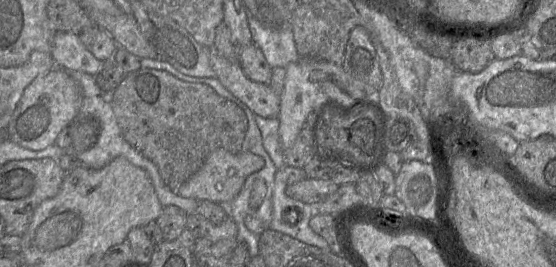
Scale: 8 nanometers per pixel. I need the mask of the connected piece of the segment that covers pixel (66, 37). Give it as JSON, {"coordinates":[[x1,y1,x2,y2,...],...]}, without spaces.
{"coordinates":[[55,32,50,54,55,64,65,70,96,76,104,67,104,62,94,57,79,36,71,32]]}

